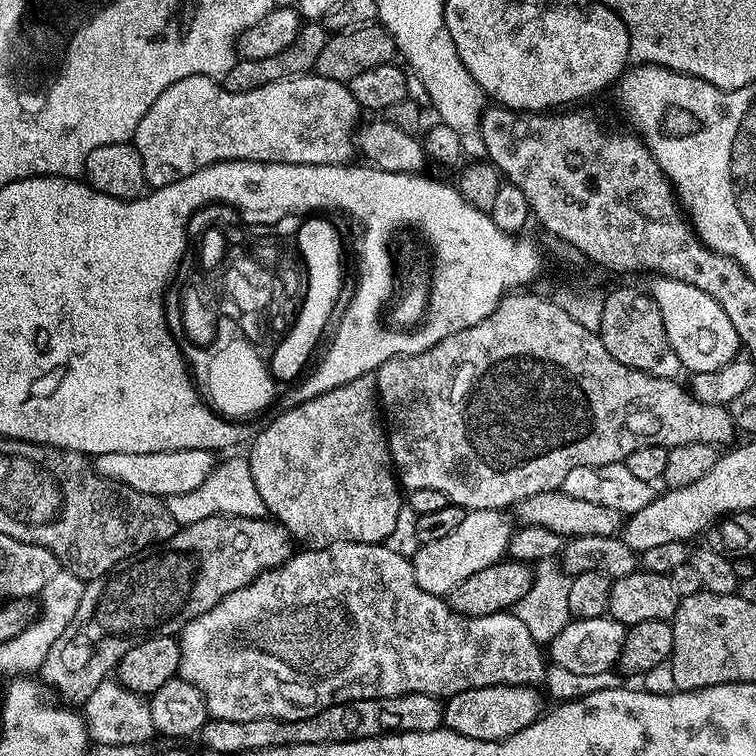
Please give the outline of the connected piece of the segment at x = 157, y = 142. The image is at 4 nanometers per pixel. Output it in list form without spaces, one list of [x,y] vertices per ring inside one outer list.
[[[315,74],[302,76],[289,76],[286,80],[270,82],[270,86],[258,86],[258,90],[249,92],[231,92],[226,90],[223,83],[217,82],[211,76],[191,76],[182,78],[182,82],[174,82],[146,110],[142,122],[138,122],[138,130],[134,137],[134,143],[138,154],[142,158],[142,170],[144,182],[149,189],[170,186],[170,182],[178,182],[186,178],[186,174],[194,174],[194,170],[202,170],[206,166],[216,164],[220,160],[249,160],[250,162],[278,162],[279,164],[347,164],[357,155],[356,134],[361,123],[362,109],[358,102],[354,102],[354,94],[350,94],[347,83],[330,78],[322,78]]]

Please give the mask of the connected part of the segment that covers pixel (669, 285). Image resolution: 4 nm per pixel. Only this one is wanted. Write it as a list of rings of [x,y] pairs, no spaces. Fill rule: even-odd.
[[[667,278],[653,280],[656,281],[650,287],[650,294],[662,310],[662,326],[666,326],[666,338],[670,338],[674,354],[678,354],[689,373],[718,370],[737,359],[742,348],[738,334],[730,318],[726,318],[726,310],[722,310],[722,306],[718,306],[710,294],[702,294],[698,286],[690,286],[686,282]]]

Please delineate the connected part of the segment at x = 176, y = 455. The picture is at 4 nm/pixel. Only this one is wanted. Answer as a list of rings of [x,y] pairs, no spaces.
[[[170,450],[154,454],[114,454],[113,452],[102,454],[95,457],[94,467],[98,474],[119,484],[130,486],[130,490],[167,498],[178,494],[190,494],[190,490],[198,490],[198,486],[202,486],[202,482],[210,478],[217,463],[217,457],[206,450]]]

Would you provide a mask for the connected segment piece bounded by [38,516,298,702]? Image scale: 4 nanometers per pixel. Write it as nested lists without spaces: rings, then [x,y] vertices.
[[[211,516],[210,518],[202,518],[202,522],[194,522],[187,526],[181,527],[175,534],[170,537],[163,546],[157,546],[133,559],[131,562],[125,563],[123,566],[111,571],[106,576],[101,576],[98,580],[93,580],[87,585],[82,594],[82,602],[78,606],[78,614],[74,614],[74,622],[70,622],[70,626],[66,626],[66,634],[62,634],[62,638],[58,638],[58,642],[54,642],[54,646],[50,646],[50,654],[46,654],[46,662],[42,662],[38,676],[41,681],[49,689],[52,688],[60,697],[68,702],[83,702],[90,698],[90,694],[94,694],[94,690],[103,680],[109,679],[115,673],[116,668],[120,664],[122,657],[130,650],[134,650],[134,646],[138,646],[144,640],[148,640],[152,636],[171,636],[183,632],[189,622],[198,618],[202,614],[206,614],[208,610],[214,606],[218,606],[226,594],[234,594],[234,590],[242,590],[244,586],[254,582],[257,576],[263,572],[269,572],[275,568],[280,568],[285,562],[297,551],[297,541],[293,540],[290,530],[286,530],[286,526],[282,526],[274,518],[242,518],[241,516]]]

